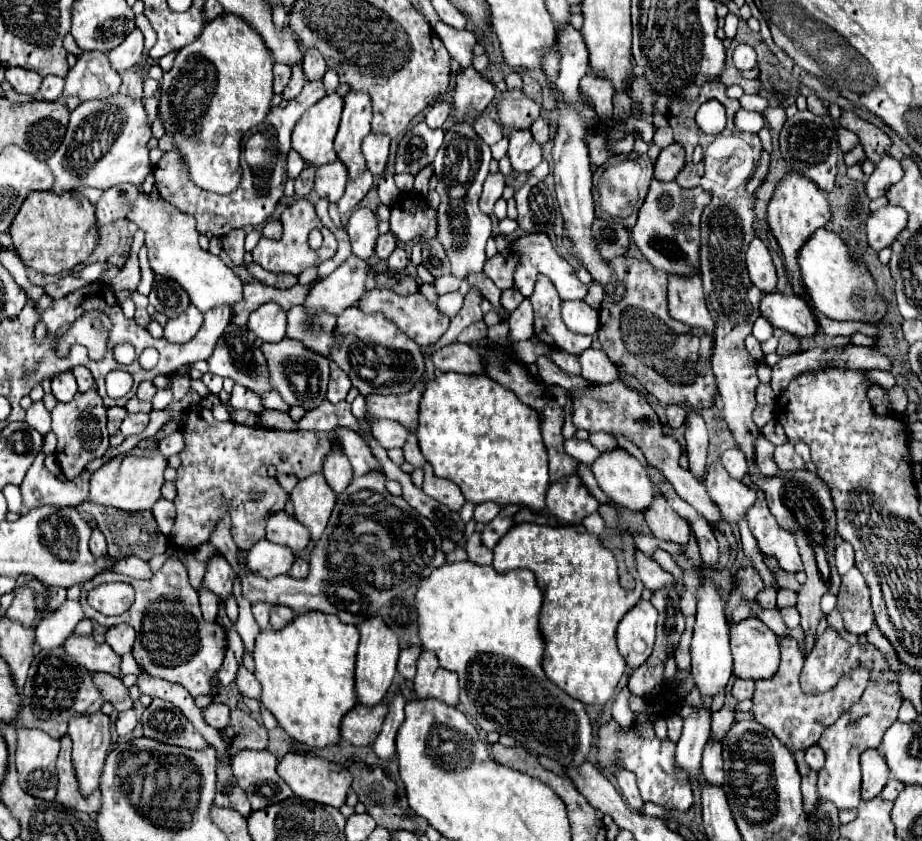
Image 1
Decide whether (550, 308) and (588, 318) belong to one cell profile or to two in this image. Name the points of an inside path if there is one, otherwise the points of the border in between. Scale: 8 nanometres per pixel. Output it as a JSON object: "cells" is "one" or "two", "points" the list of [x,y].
{"cells":"two","points":[[563,301],[561,306],[561,316],[564,320],[564,323],[567,325],[567,328],[569,330],[572,330],[574,333],[580,335],[592,336]]}

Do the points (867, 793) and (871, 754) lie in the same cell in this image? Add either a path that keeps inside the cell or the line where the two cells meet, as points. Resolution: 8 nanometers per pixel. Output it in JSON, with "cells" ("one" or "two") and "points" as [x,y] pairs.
{"cells":"one","points":[[875,775]]}

